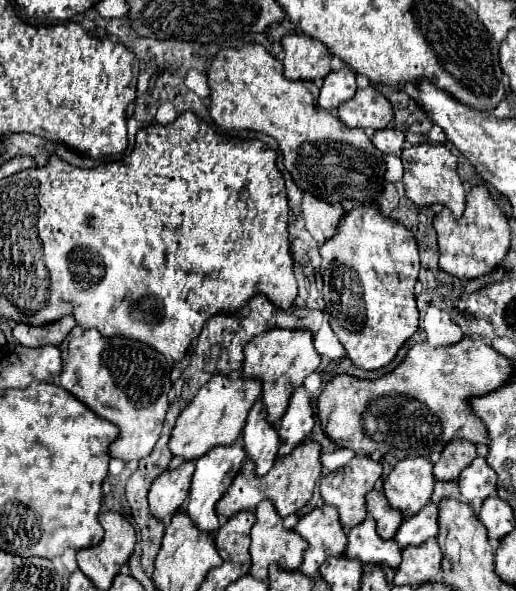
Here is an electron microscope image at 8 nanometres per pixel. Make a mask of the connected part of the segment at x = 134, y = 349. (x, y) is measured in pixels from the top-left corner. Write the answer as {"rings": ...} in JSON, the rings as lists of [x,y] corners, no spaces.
{"rings":[[[73,327],[59,345],[63,371],[59,385],[73,393],[99,417],[115,423],[121,433],[109,445],[109,455],[123,461],[143,459],[153,451],[169,409],[171,363],[153,347],[127,337],[101,337],[95,329]]]}

